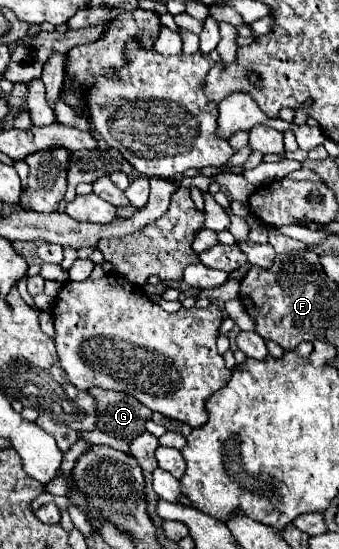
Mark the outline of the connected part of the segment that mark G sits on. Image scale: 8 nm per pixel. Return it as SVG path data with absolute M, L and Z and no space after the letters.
M91 388L89 394L97 404L97 428L101 432L121 440L133 440L145 432L145 422L151 418L151 410L135 396L101 388Z

